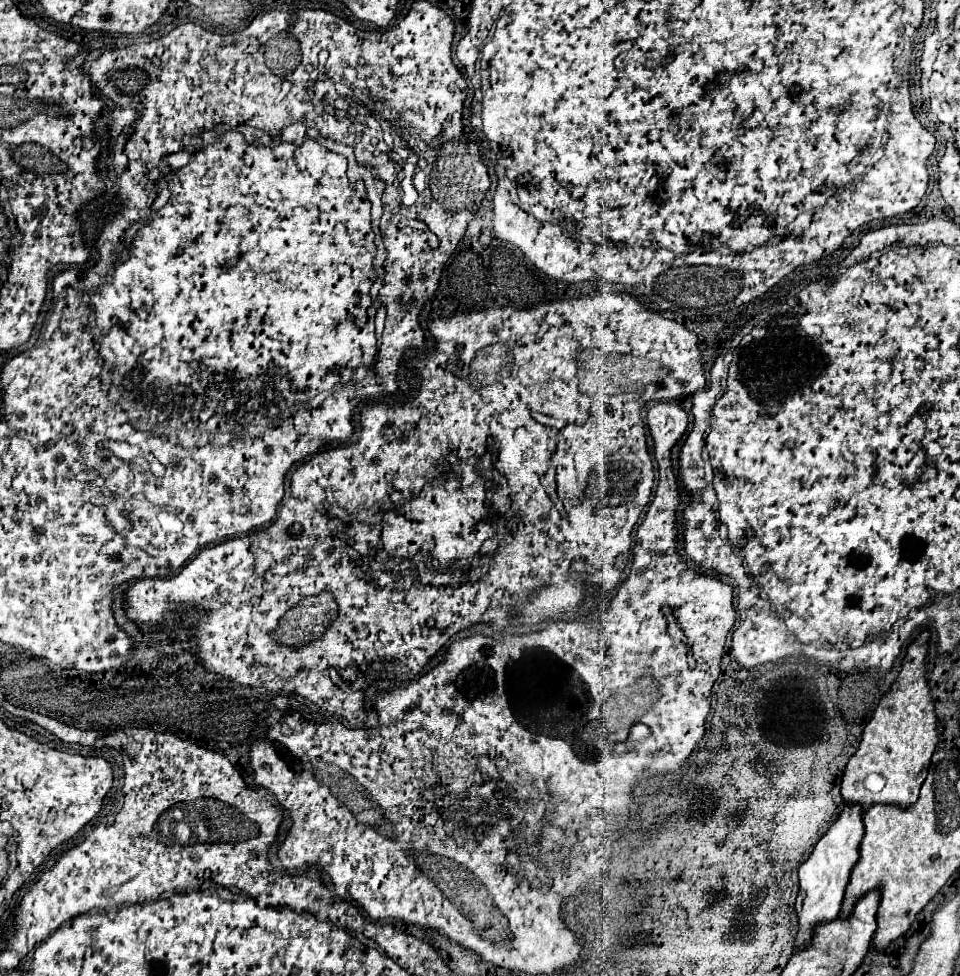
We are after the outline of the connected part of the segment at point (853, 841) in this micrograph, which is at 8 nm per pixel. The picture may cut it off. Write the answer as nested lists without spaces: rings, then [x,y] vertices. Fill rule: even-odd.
[[[847,803],[841,811],[839,819],[831,825],[831,829],[819,839],[809,859],[799,867],[799,897],[795,903],[795,911],[799,917],[799,933],[795,945],[805,945],[809,937],[813,937],[813,927],[825,921],[837,919],[845,895],[845,887],[851,875],[853,865],[859,859],[859,843],[865,835],[861,805]]]

